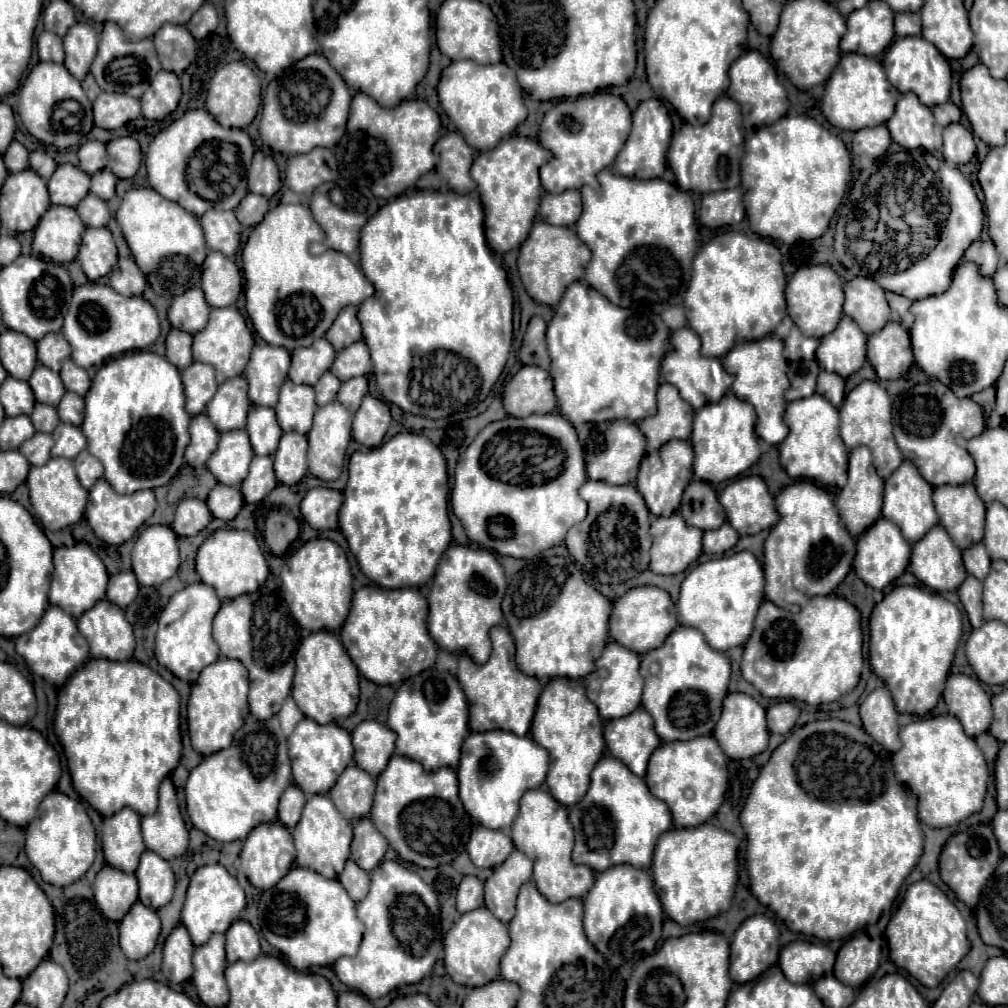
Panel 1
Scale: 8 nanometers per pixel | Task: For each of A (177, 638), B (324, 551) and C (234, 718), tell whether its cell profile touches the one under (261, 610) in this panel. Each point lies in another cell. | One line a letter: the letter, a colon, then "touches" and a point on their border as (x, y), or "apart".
A: touches (212, 630)
B: touches (289, 610)
C: touches (247, 675)

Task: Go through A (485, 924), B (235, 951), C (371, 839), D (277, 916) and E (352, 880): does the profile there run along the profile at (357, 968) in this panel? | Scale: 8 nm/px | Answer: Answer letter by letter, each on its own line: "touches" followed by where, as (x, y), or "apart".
A: touches (442, 944)
B: apart
C: touches (377, 864)
D: touches (361, 938)
E: touches (368, 889)

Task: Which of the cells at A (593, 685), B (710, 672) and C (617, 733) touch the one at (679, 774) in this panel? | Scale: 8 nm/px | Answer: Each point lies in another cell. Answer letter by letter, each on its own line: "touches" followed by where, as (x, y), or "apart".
A: apart
B: touches (686, 739)
C: touches (650, 758)

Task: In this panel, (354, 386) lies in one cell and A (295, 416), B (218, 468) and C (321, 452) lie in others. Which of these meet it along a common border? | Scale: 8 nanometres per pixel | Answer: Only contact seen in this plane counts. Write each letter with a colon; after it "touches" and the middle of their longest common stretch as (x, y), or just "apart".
A: apart
B: apart
C: touches (344, 406)

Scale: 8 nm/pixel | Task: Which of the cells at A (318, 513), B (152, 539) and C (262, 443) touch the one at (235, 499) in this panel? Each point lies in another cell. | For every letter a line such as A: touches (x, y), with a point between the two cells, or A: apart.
A: apart
B: apart
C: apart

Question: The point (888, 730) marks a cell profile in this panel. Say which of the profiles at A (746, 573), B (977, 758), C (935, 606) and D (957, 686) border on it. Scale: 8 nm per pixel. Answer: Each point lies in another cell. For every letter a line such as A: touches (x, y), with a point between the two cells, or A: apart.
A: apart
B: touches (899, 741)
C: touches (892, 698)
D: apart

